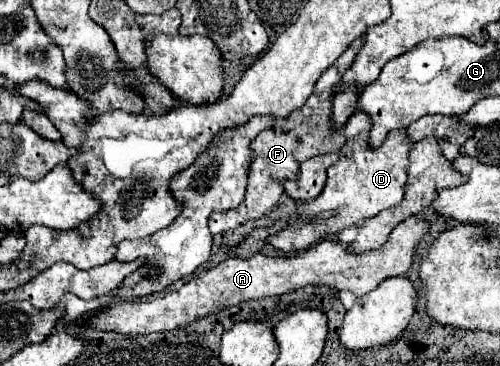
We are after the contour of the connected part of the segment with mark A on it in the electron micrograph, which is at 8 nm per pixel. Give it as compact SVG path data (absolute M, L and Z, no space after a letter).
M410 216L402 224L394 228L388 242L370 252L354 254L348 252L346 246L338 240L322 240L314 244L312 248L298 252L294 256L264 256L254 254L250 258L230 256L212 270L192 278L186 282L180 290L168 292L162 298L146 300L146 302L118 302L98 314L96 318L88 320L92 328L100 330L114 330L120 334L150 334L150 332L166 332L176 330L180 326L186 326L188 322L194 322L200 316L206 316L208 312L218 312L224 306L234 306L242 300L256 300L264 296L280 296L284 292L308 286L308 284L326 284L338 290L350 290L356 296L362 296L370 290L374 290L382 280L402 276L410 264L412 256L416 252L416 244L422 240L422 236L428 232L428 224L420 216Z

